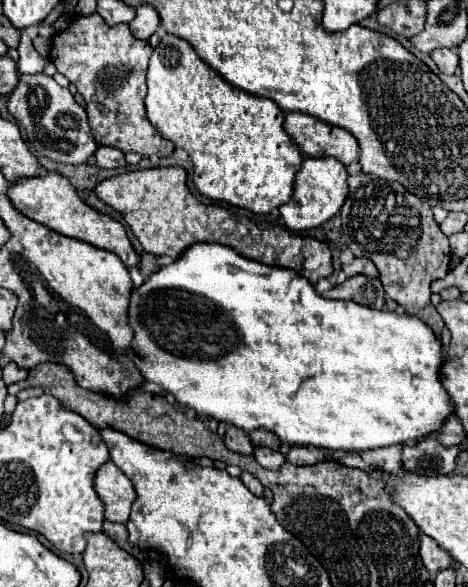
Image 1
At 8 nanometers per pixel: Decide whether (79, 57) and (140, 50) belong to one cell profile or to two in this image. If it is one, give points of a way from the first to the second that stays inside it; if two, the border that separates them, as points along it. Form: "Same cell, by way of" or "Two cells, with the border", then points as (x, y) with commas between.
Same cell, by way of (93, 50), (119, 66), (128, 66)

